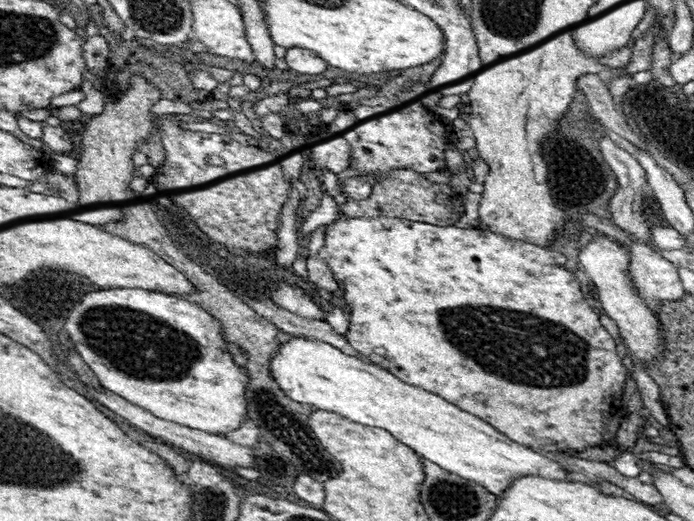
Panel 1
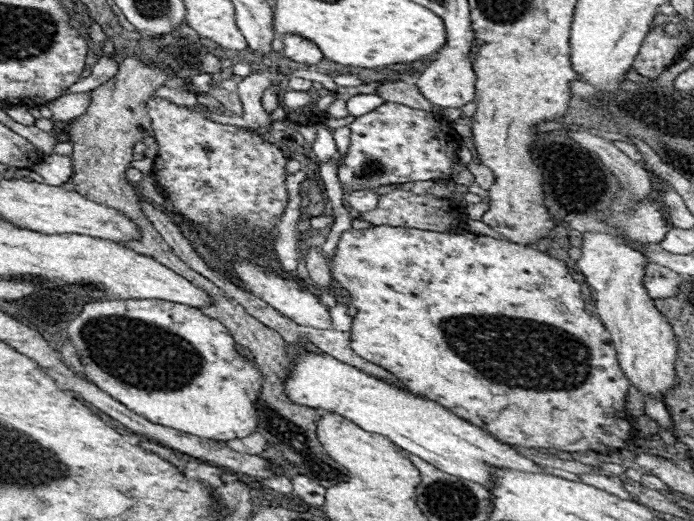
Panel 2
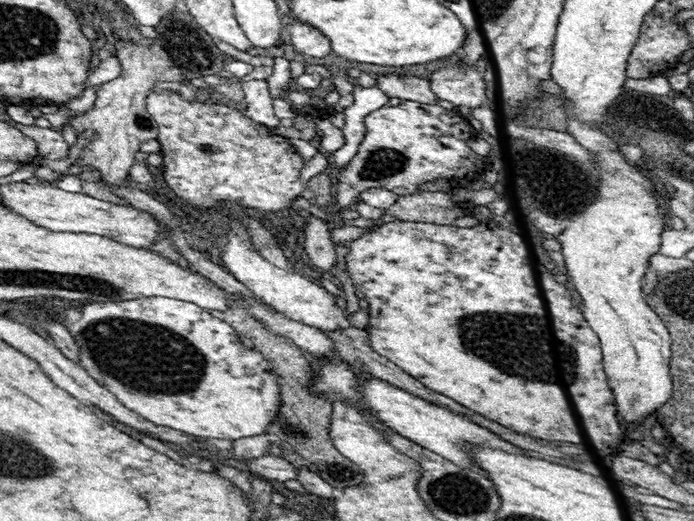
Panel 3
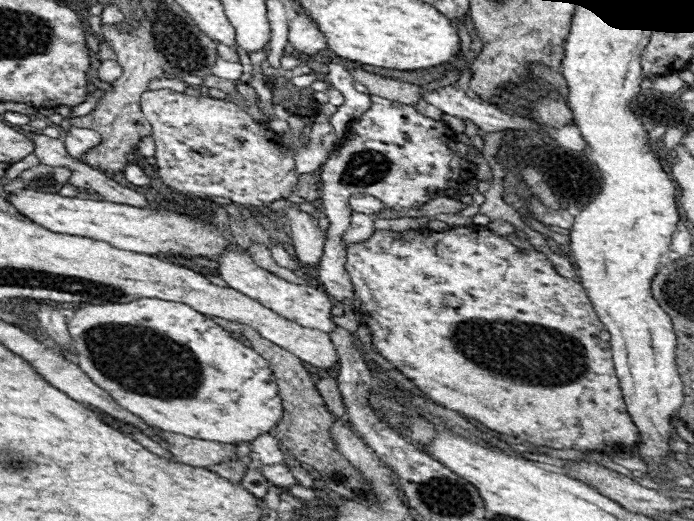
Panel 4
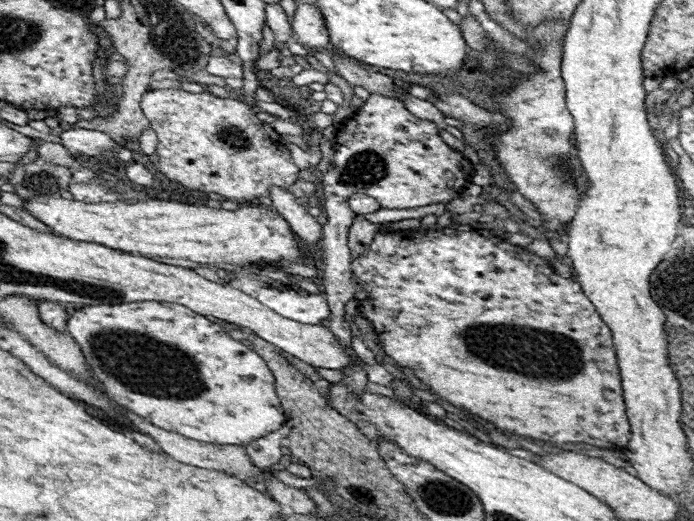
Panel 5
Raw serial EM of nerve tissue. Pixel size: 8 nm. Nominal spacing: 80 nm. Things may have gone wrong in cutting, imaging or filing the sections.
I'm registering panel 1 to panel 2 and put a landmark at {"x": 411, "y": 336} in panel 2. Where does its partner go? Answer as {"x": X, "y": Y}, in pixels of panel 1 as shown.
{"x": 408, "y": 329}

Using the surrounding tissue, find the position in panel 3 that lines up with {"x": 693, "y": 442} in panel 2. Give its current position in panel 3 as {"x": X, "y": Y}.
{"x": 679, "y": 446}

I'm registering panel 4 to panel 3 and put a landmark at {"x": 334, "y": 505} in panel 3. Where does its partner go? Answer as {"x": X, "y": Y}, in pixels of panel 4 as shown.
{"x": 327, "y": 507}

